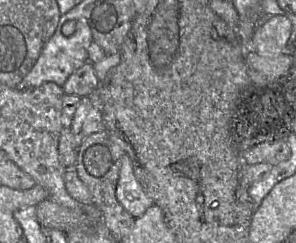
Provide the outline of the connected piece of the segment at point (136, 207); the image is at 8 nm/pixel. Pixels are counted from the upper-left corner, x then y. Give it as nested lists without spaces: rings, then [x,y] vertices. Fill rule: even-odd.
[[[126,154],[121,160],[116,197],[135,219],[141,217],[148,208],[154,205],[136,179],[131,159]]]

